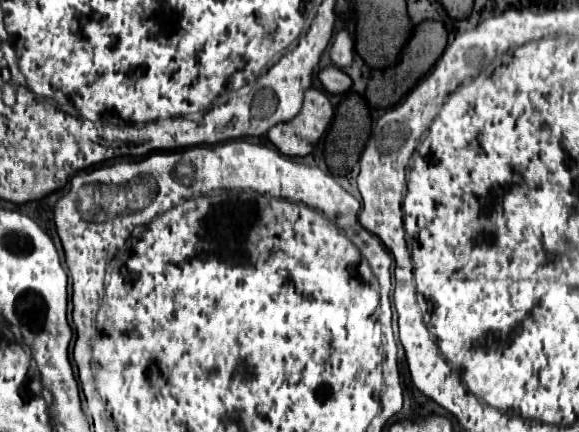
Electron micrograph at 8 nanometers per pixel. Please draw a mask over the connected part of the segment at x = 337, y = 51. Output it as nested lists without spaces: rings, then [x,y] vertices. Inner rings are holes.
[[[347,30],[337,32],[333,46],[331,46],[331,60],[335,66],[339,68],[347,68],[353,64],[355,58],[355,50],[353,50],[353,38]]]

